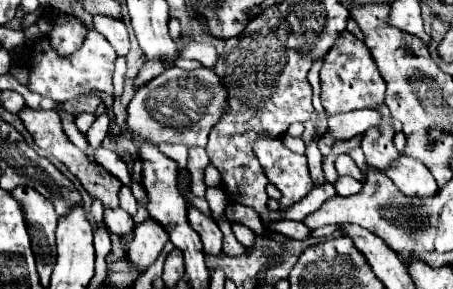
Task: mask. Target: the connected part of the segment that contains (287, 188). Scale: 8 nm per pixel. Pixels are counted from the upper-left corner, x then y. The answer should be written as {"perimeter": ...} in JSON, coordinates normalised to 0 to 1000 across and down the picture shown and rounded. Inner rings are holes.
{"perimeter":[[[572,481],[563,536],[585,585],[589,619],[625,668],[620,723],[647,709],[691,654],[678,543],[642,529],[620,481]]]}

